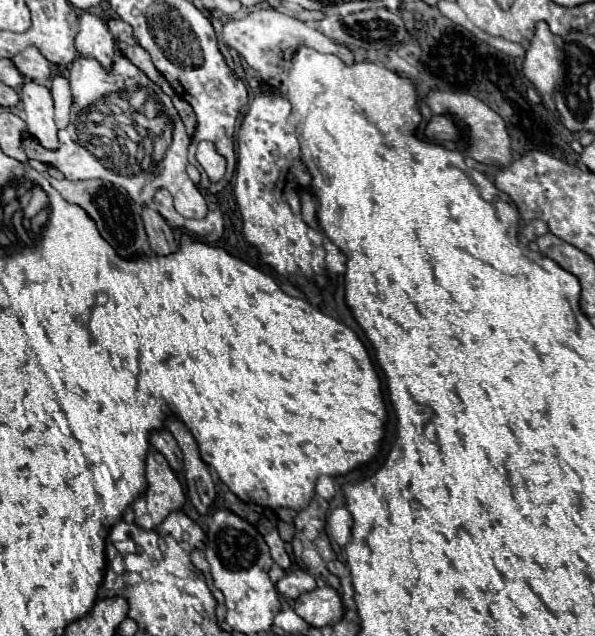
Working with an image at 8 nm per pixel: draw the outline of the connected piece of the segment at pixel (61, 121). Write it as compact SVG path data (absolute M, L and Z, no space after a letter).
M55 75L51 95L53 95L53 101L55 101L55 123L57 123L59 129L65 129L69 125L69 109L71 109L69 81L61 75Z

